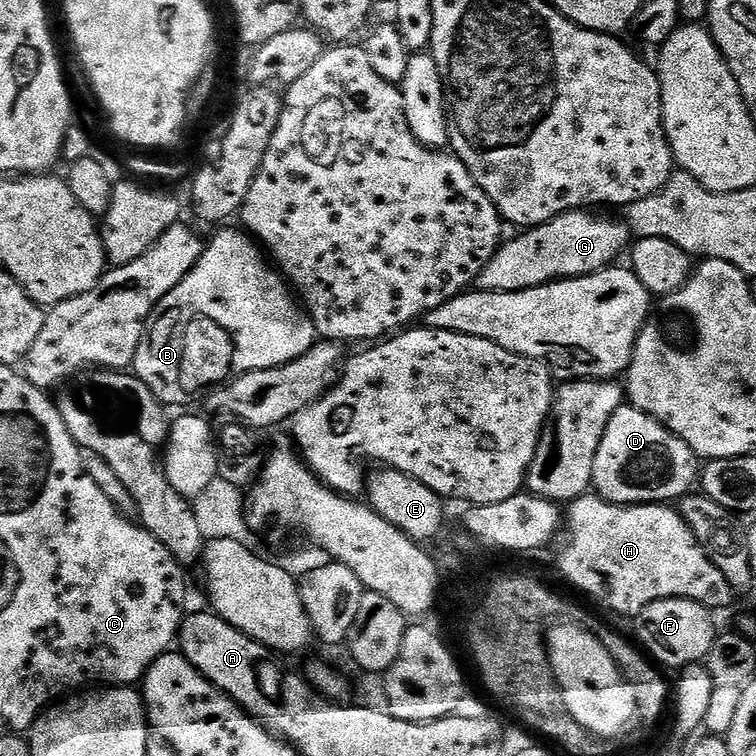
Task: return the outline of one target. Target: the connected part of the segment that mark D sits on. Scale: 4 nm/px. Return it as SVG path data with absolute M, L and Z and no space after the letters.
M625 406L620 408L614 418L610 418L610 426L606 426L606 434L602 434L602 442L598 446L598 454L594 458L592 471L592 488L595 495L611 504L658 504L676 502L680 497L689 495L698 480L698 457L682 438L678 438L669 428L659 424L652 416L642 410Z

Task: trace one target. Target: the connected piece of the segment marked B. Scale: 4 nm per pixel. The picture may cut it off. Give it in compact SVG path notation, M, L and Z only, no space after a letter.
M227 228L207 241L196 268L158 302L144 329L134 374L156 395L161 405L180 404L203 388L223 385L233 374L282 366L306 354L317 343L314 322L294 299L283 275L275 267L264 265L266 256L261 245L247 231L235 232Z

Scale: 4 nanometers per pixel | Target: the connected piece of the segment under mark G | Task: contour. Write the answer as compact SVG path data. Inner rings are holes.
M584 210L564 212L548 223L519 233L520 236L510 242L505 241L483 267L475 289L479 292L517 292L536 288L553 279L586 276L609 267L615 261L613 259L627 249L630 230L623 221L592 215Z

